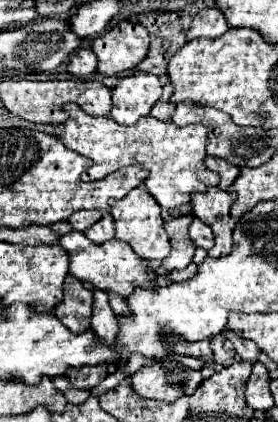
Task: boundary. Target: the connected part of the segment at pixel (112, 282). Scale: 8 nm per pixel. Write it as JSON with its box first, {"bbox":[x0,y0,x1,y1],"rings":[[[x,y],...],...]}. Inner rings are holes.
{"bbox":[59,232,159,298],"rings":[[[71,232],[71,234],[63,236],[59,244],[65,246],[65,250],[69,254],[69,272],[79,280],[91,282],[97,290],[115,292],[115,294],[127,298],[133,294],[135,288],[149,288],[149,290],[159,288],[159,284],[155,280],[157,278],[155,270],[145,266],[143,258],[139,254],[135,254],[133,250],[129,250],[129,246],[125,246],[125,242],[117,242],[113,238],[101,246],[93,246],[93,242],[87,242],[87,238],[81,232]]]}

